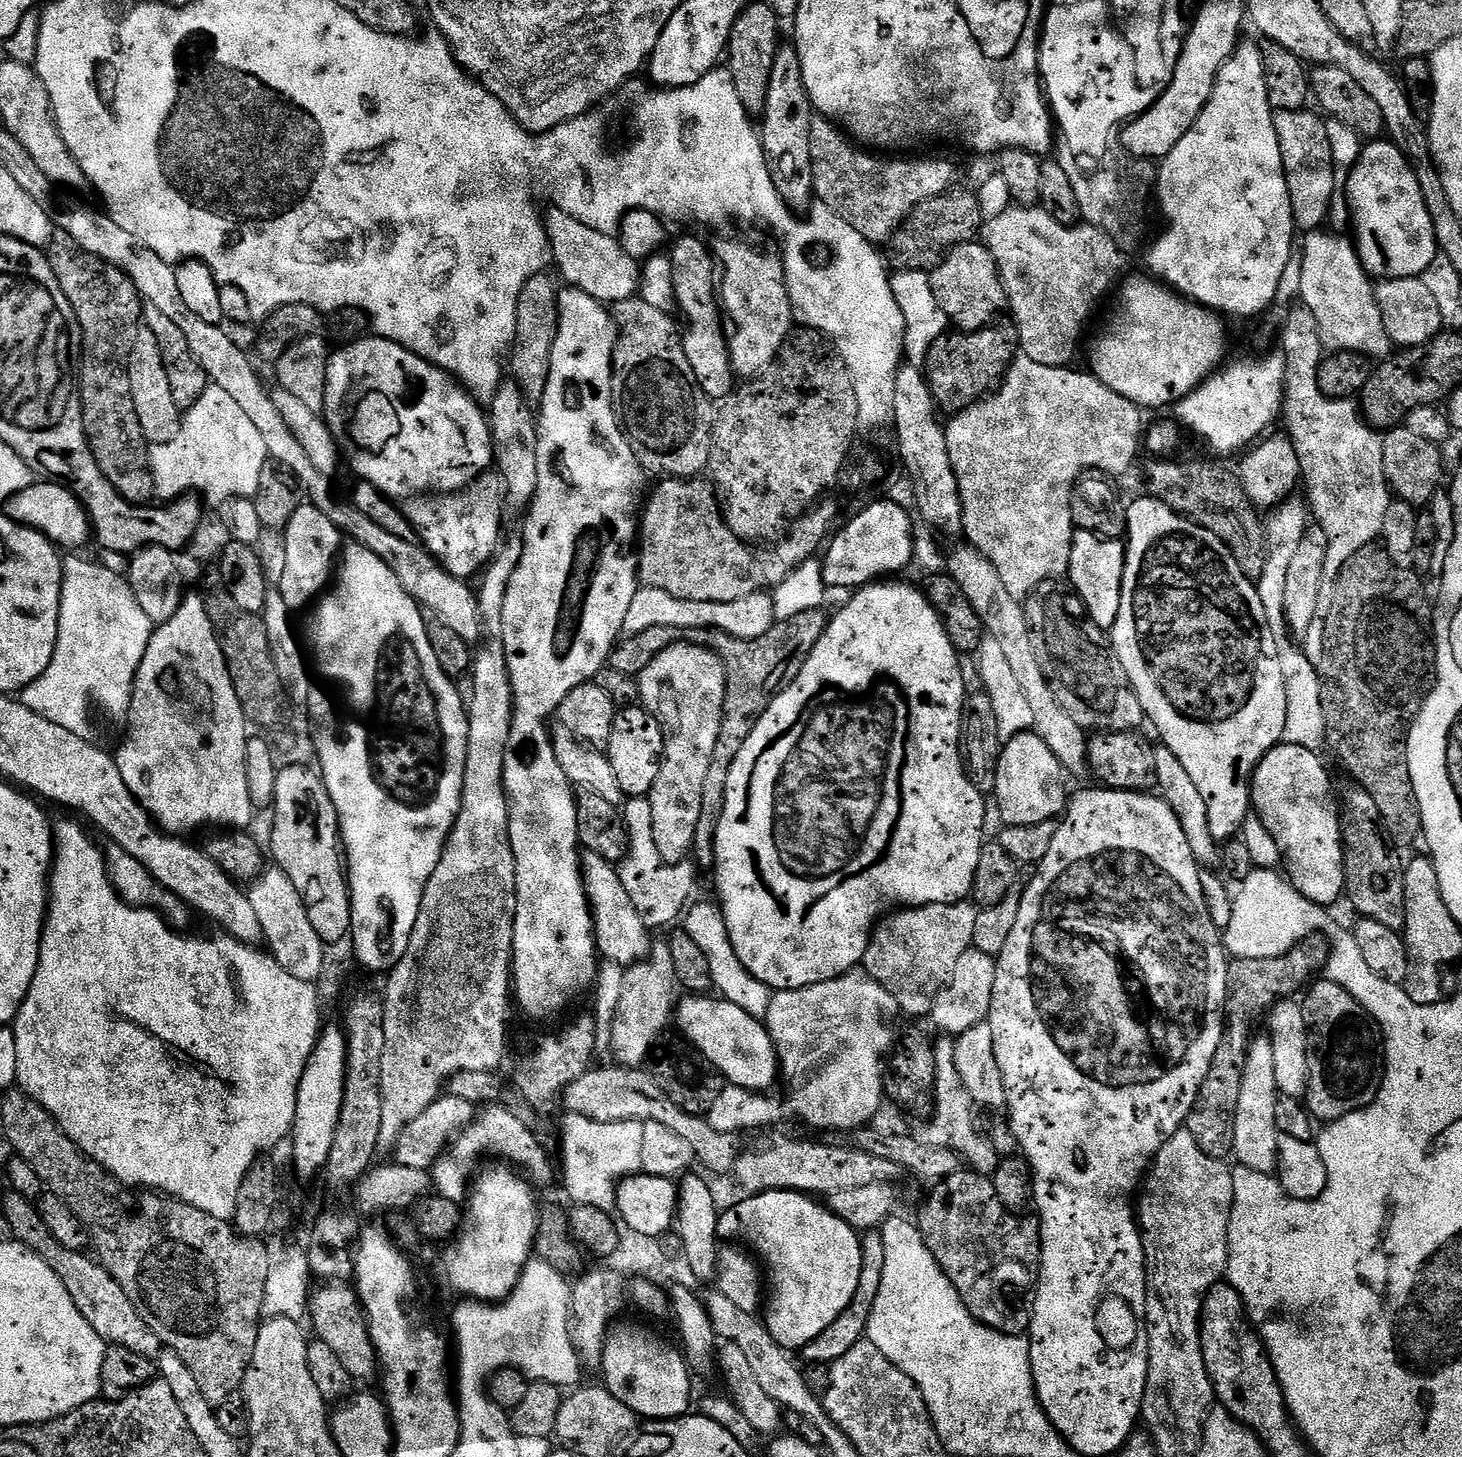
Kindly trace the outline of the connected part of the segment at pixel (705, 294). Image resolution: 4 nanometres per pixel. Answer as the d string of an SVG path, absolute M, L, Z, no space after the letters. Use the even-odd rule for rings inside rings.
M680 236L670 251L673 266L673 286L676 291L676 303L688 315L692 325L683 333L686 358L690 358L690 366L694 370L696 380L702 390L713 402L723 402L734 391L734 369L732 355L728 352L726 332L720 329L722 309L714 295L714 285L718 280L718 268L714 263L713 253L700 240L692 236Z

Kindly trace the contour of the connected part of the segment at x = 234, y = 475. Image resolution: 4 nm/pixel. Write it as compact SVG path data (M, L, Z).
M219 390L204 392L202 398L183 413L174 442L153 444L148 450L155 495L161 496L164 502L179 500L189 494L199 494L212 504L220 504L231 496L255 497L260 488L260 475L269 460L266 442L262 440L262 434L258 434L254 422L246 418L230 394Z

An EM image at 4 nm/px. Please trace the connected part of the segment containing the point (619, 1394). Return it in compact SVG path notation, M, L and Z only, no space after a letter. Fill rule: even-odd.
M619 1324L609 1331L604 1347L603 1387L643 1419L659 1422L689 1415L694 1376L683 1351L675 1343L663 1344L640 1324Z

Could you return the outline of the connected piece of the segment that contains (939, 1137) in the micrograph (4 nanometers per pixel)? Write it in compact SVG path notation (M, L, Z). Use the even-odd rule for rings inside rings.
M937 1039L934 1044L936 1050L936 1094L934 1107L930 1112L932 1121L928 1124L926 1139L934 1146L946 1146L950 1150L954 1150L971 1171L991 1177L1000 1166L1002 1158L990 1145L989 1140L974 1126L972 1117L974 1105L962 1082L962 1074L958 1074L958 1066L954 1064L955 1039L940 1039L944 1040Z

